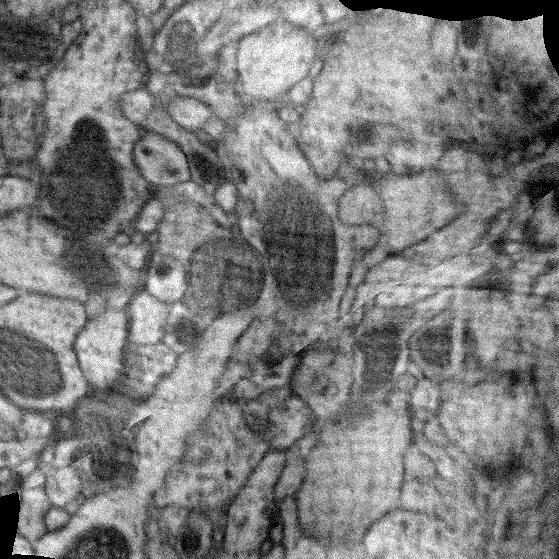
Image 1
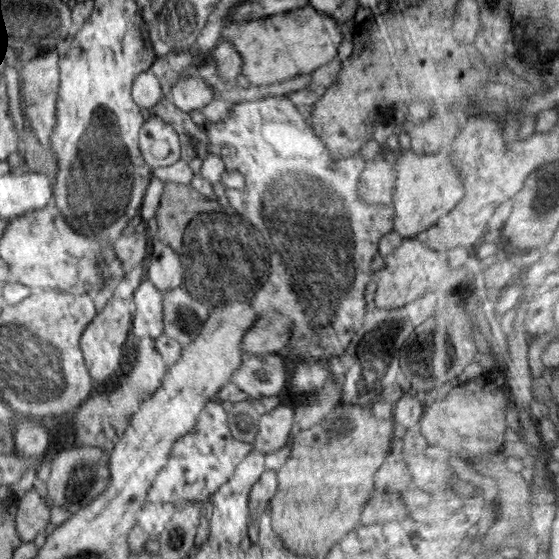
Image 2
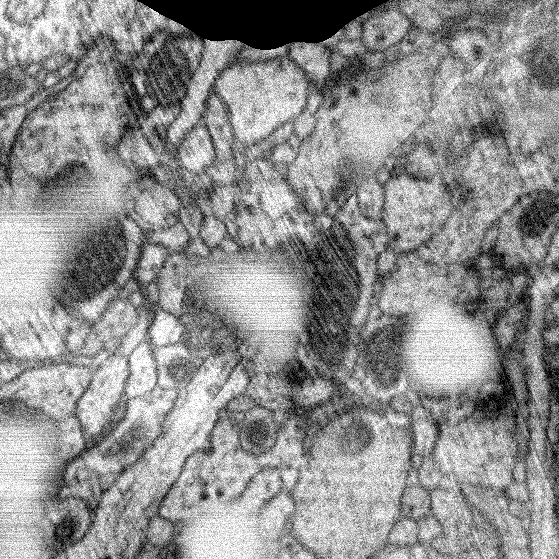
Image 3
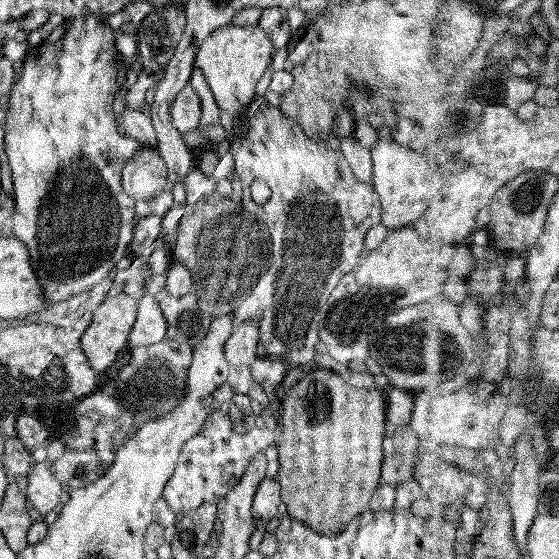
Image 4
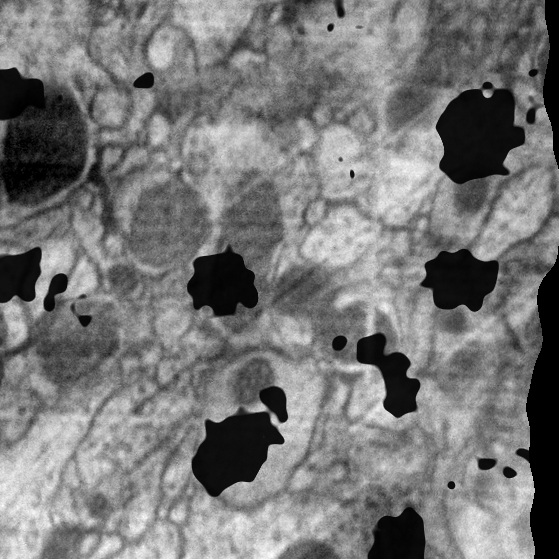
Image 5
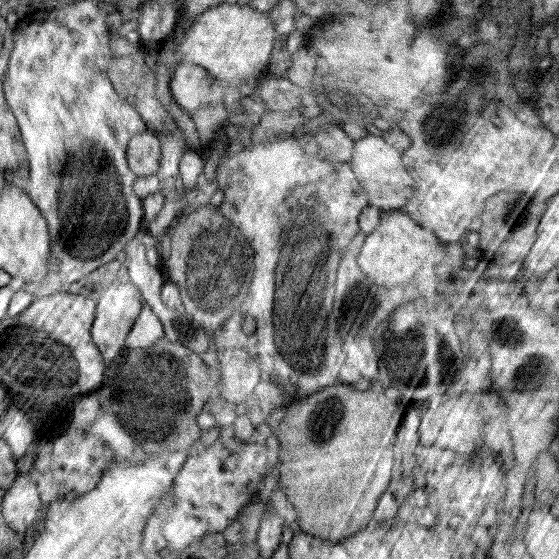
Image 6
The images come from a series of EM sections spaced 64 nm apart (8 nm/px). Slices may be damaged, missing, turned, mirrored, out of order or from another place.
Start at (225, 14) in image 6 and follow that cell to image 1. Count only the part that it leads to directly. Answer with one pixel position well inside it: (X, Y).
(272, 60)

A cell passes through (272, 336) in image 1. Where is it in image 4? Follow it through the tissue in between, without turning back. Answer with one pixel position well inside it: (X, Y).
(240, 350)

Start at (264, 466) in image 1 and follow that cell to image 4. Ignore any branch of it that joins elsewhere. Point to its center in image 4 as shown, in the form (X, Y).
(234, 511)

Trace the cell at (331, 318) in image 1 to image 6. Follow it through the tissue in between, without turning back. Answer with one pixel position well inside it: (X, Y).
(301, 207)

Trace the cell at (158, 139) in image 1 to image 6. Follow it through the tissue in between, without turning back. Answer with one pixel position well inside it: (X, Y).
(144, 155)

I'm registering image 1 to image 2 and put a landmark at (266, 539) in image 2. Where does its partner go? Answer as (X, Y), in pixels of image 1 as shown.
(292, 534)

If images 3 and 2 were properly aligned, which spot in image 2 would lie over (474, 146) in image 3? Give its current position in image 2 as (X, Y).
(474, 123)

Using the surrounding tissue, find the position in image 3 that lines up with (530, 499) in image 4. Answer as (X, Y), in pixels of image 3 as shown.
(549, 540)

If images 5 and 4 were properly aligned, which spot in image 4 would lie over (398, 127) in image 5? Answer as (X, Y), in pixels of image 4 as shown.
(450, 146)

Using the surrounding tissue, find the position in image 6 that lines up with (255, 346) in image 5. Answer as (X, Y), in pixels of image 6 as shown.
(325, 384)

